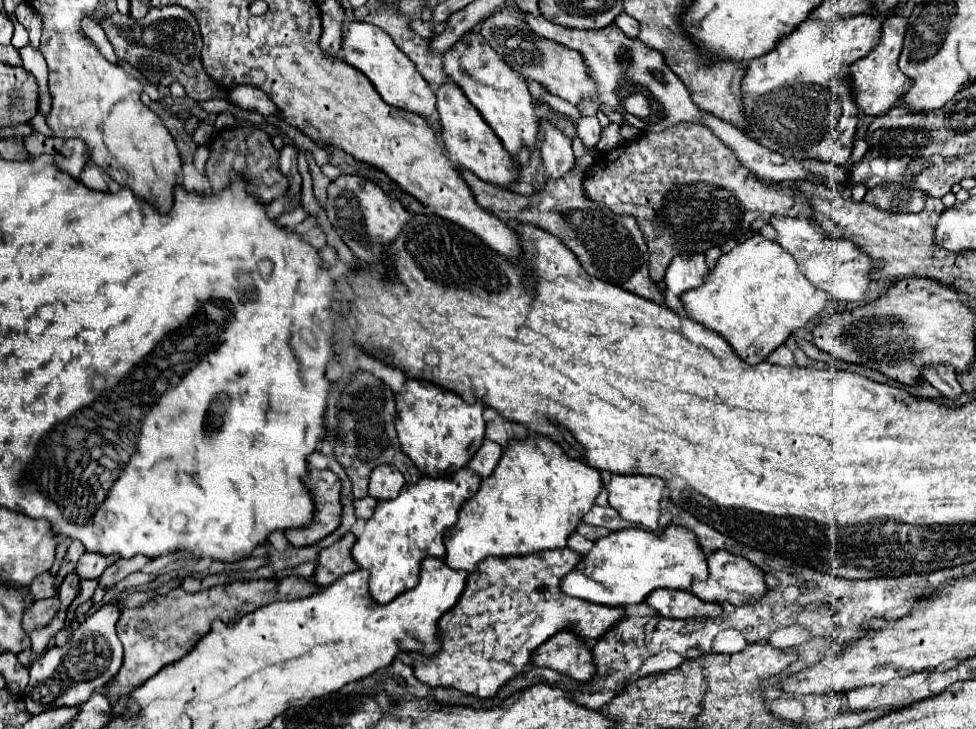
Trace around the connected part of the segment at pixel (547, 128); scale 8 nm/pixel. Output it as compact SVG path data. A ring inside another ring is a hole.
M544 123L544 143L542 143L542 161L546 169L546 179L560 179L574 167L572 141L560 133L550 123Z

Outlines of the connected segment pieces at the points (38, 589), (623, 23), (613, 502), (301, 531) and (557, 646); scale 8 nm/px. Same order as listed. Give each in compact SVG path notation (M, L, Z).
M50 573L38 575L38 579L34 579L28 589L34 599L46 599L46 597L54 597L58 593L58 589L54 587L54 575L50 575Z
M620 13L616 19L614 19L614 25L618 25L626 35L630 35L632 39L634 37L638 37L638 31L640 31L640 27L638 27L638 23L630 17L630 15L626 15L626 13Z
M612 473L606 491L608 505L616 509L622 519L646 529L658 529L660 499L666 493L666 483L660 477Z
M310 469L302 479L314 499L314 519L308 527L284 531L286 539L294 547L314 545L330 535L340 525L340 479L328 469Z
M562 631L542 643L530 663L534 667L548 667L570 679L584 683L594 677L594 667L590 667L590 647L582 643L574 633Z

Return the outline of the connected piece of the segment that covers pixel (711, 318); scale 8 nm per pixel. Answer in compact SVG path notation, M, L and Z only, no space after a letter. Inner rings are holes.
M754 235L744 243L736 245L730 253L724 253L716 261L716 267L708 271L704 285L698 289L686 291L680 297L686 317L694 319L696 323L724 337L728 345L734 349L734 353L748 365L766 361L766 357L774 349L784 345L784 341L794 329L804 327L816 313L820 313L826 307L828 299L830 295L826 295L826 291L810 285L810 281L798 271L798 265L788 251L784 251L778 243L764 239L762 235Z

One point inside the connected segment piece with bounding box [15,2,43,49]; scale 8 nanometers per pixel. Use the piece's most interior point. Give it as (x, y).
(25, 14)

